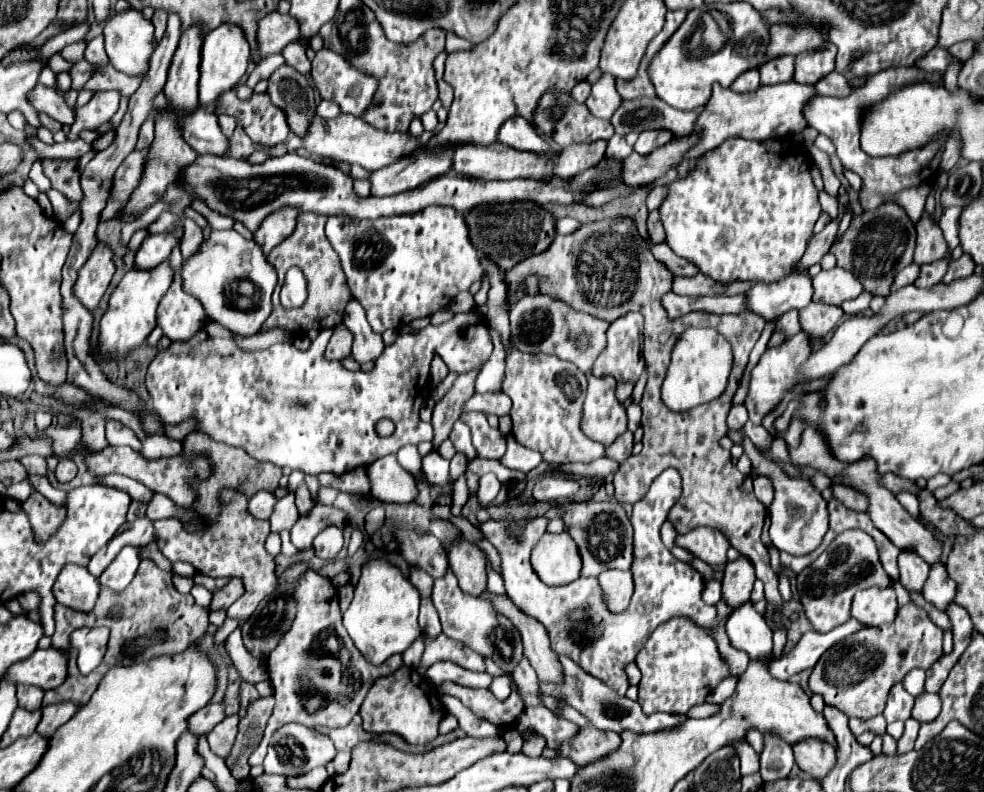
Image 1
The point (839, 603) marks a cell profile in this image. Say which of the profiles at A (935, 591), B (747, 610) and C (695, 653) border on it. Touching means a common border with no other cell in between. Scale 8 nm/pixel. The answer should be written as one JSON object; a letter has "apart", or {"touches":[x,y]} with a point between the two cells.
{"A":"apart","B":"apart","C":"apart"}

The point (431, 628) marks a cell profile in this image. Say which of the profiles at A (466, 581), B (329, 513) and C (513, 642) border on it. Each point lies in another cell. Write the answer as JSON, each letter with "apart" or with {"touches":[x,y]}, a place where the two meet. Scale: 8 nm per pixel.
{"A":"apart","B":"apart","C":{"touches":[436,612]}}

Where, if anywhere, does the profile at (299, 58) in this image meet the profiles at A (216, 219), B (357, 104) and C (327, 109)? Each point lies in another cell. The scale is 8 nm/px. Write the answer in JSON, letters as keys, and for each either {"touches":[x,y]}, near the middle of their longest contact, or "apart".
{"A":"apart","B":{"touches":[311,68]},"C":"apart"}

